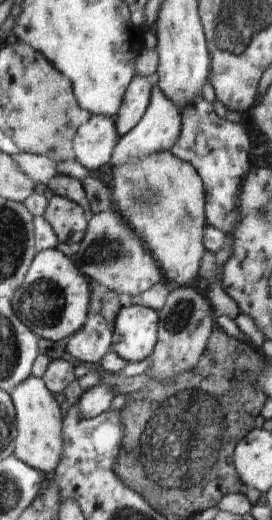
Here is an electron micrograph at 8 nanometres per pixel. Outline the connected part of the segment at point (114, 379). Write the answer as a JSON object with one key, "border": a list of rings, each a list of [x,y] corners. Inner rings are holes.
{"border":[[[180,286],[169,292],[165,305],[157,312],[157,315],[158,338],[154,350],[150,353],[150,366],[145,372],[129,377],[120,373],[110,374],[107,371],[98,371],[101,383],[112,386],[117,395],[128,395],[139,391],[150,382],[151,378],[168,378],[189,371],[203,355],[210,333],[216,326],[216,316],[210,302],[207,302],[206,297],[191,287]]]}

